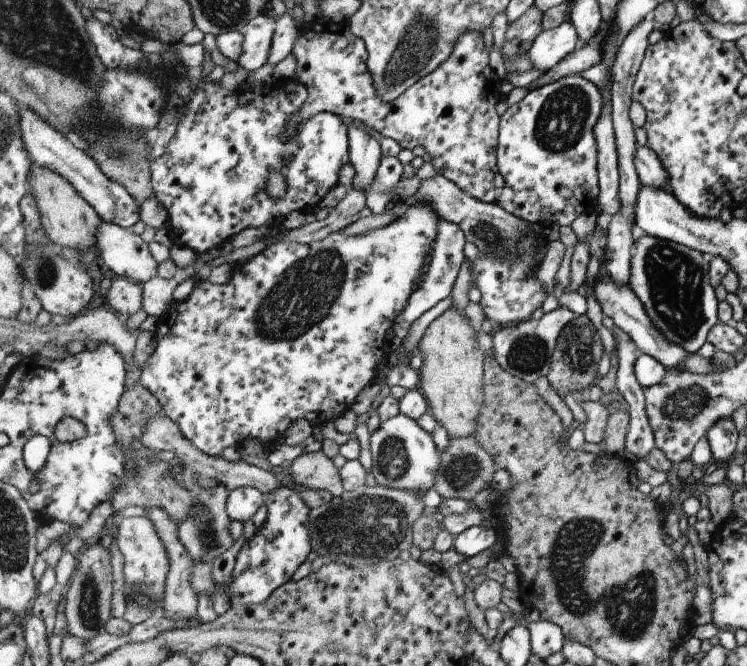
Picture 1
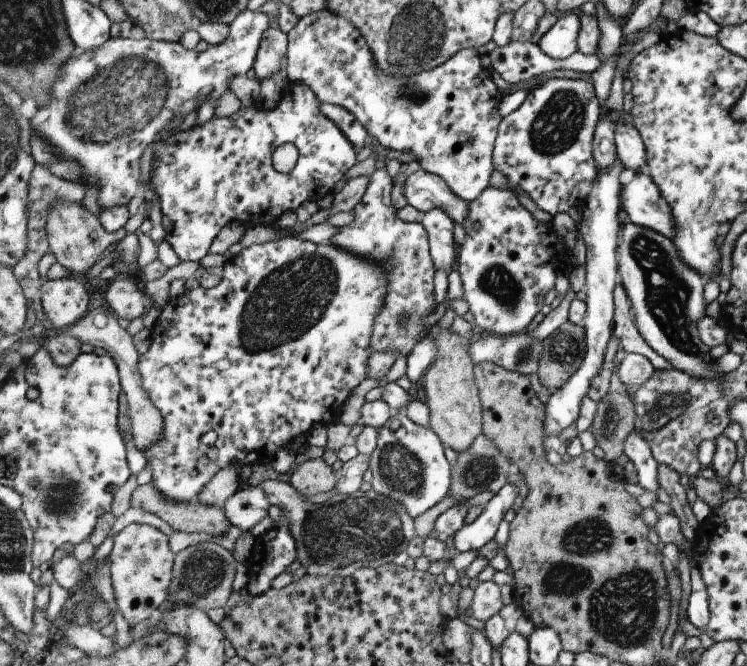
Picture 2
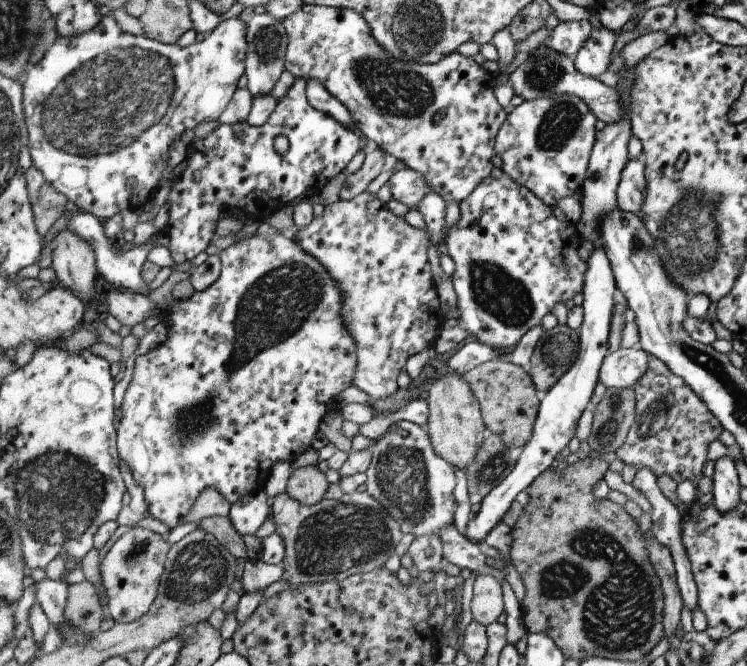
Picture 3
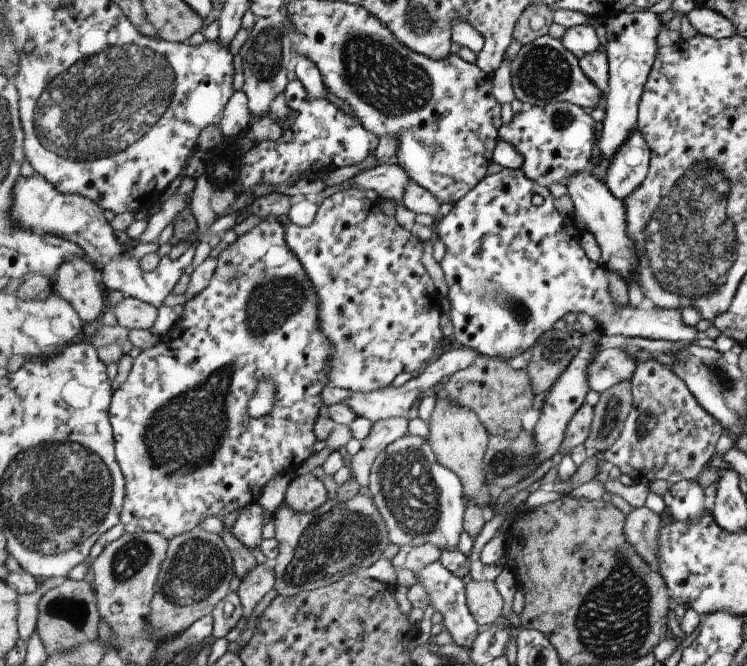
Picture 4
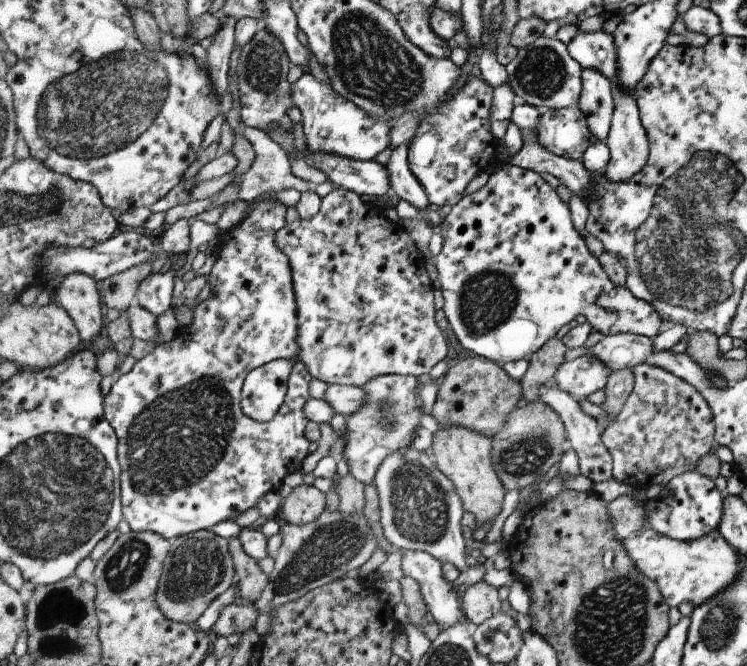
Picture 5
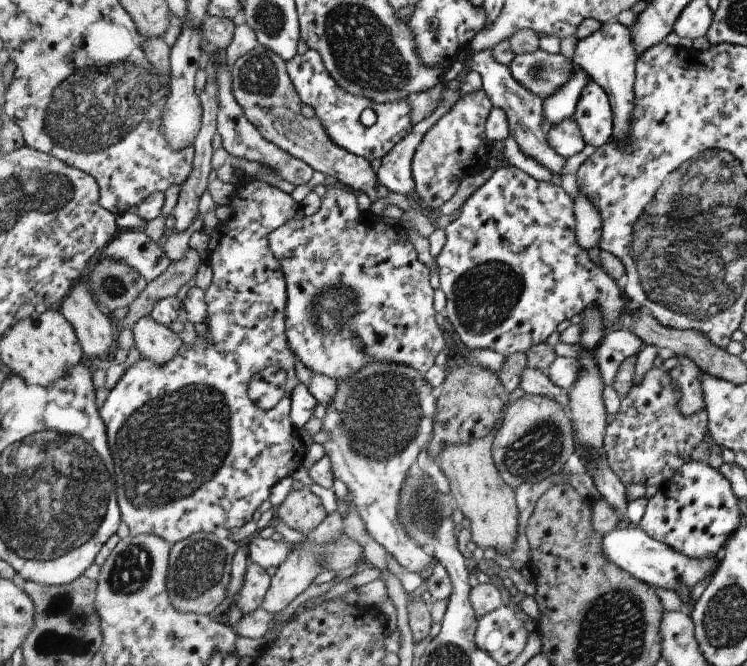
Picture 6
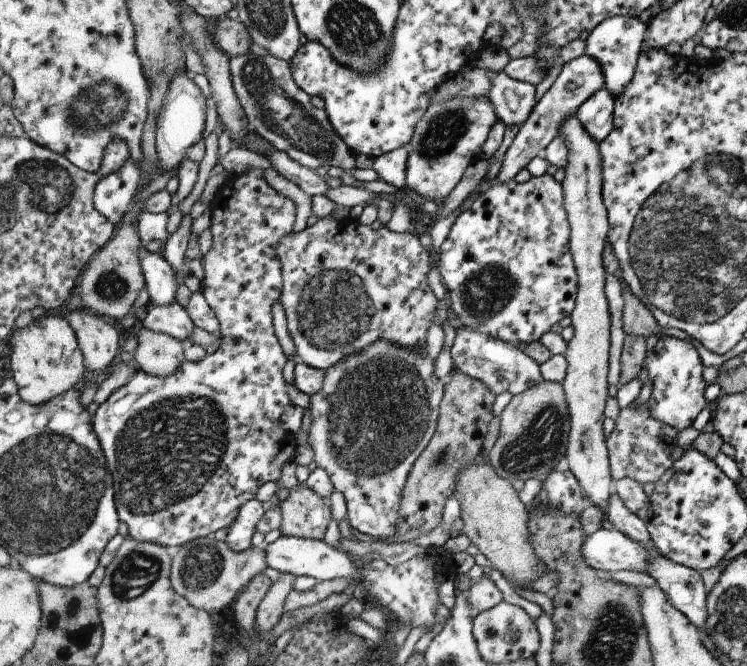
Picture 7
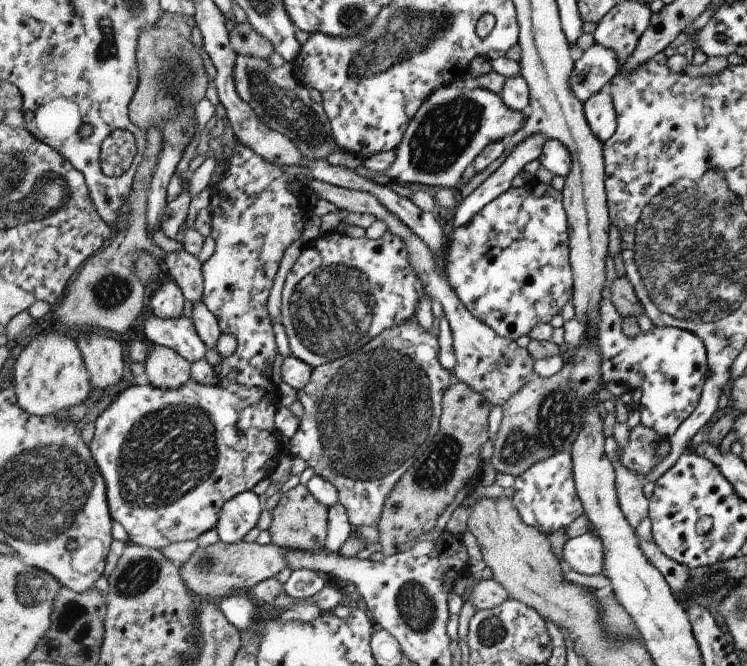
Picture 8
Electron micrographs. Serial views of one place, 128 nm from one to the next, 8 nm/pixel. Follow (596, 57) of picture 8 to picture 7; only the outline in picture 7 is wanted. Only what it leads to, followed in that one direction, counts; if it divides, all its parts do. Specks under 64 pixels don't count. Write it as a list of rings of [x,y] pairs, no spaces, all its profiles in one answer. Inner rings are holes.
[[[585,54],[563,66],[551,88],[538,102],[529,119],[521,126],[506,152],[499,173],[489,188],[493,185],[501,185],[502,183],[513,181],[523,168],[528,169],[528,165],[538,155],[543,154],[549,144],[559,135],[566,120],[575,115],[583,107],[583,104],[586,104],[587,100],[591,99],[591,96],[594,96],[603,88],[606,88],[606,77],[604,69],[597,58]]]

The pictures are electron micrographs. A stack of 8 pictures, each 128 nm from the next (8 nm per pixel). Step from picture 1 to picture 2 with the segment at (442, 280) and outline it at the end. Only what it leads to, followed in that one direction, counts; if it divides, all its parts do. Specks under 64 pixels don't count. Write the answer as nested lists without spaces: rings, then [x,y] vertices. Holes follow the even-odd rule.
[[[440,207],[425,213],[422,224],[429,234],[430,252],[436,268],[449,273],[456,268],[457,244],[453,238],[453,220]]]

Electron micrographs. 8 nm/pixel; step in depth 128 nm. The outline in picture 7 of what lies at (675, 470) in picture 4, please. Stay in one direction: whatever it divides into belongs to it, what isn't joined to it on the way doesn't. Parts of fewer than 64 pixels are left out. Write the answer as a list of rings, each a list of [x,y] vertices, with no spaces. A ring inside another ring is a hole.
[[[628,404],[621,410],[614,432],[608,437],[610,468],[615,481],[630,477],[642,484],[657,484],[674,466],[671,454],[678,446],[678,435],[677,428],[651,417],[649,404],[642,404],[636,410]]]

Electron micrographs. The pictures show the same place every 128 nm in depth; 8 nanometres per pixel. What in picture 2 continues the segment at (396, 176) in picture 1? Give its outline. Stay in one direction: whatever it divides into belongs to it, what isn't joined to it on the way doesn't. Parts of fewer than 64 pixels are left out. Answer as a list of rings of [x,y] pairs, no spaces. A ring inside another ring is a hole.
[[[384,168],[375,171],[371,176],[371,183],[362,202],[353,210],[354,220],[347,226],[340,227],[340,231],[331,237],[330,242],[337,245],[338,248],[346,249],[359,257],[366,257],[366,260],[374,261],[381,265],[390,273],[390,296],[386,300],[386,307],[382,308],[382,314],[379,314],[374,323],[373,338],[370,340],[370,346],[374,352],[393,352],[396,356],[408,358],[415,346],[430,334],[427,330],[427,318],[432,313],[433,304],[435,304],[435,276],[436,265],[434,264],[430,252],[430,238],[422,223],[407,223],[400,220],[398,210],[391,202],[391,190],[393,190],[393,178]]]

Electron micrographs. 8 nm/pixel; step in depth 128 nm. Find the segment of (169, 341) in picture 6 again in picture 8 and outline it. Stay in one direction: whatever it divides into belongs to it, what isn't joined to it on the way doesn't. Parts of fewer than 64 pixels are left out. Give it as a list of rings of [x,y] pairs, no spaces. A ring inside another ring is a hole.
[[[153,344],[145,358],[149,384],[159,389],[180,390],[191,380],[191,364],[168,347]]]

